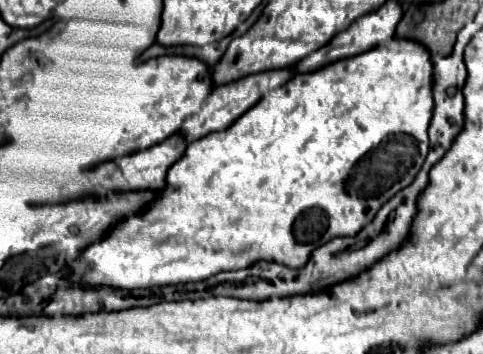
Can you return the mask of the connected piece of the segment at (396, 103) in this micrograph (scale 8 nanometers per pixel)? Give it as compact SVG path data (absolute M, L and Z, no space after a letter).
M392 38L384 45L376 45L376 49L370 49L368 53L360 53L360 57L334 61L332 65L326 65L324 69L312 73L296 73L292 81L288 81L280 89L274 89L272 93L266 93L252 109L248 109L248 113L244 113L238 121L234 121L226 131L210 133L208 137L194 141L194 145L186 149L182 159L170 167L166 177L166 187L162 189L160 197L142 215L122 221L110 231L104 243L88 247L76 261L70 263L74 277L80 277L80 281L90 285L140 289L152 285L170 285L176 281L200 281L200 277L212 277L212 273L220 273L228 269L244 269L244 265L252 265L252 261L260 261L260 259L272 259L292 267L304 265L304 261L308 261L308 253L312 253L316 245L328 243L330 237L356 235L362 229L362 225L368 225L368 221L372 221L372 217L378 213L384 201L388 201L390 197L394 197L394 193L398 193L400 189L408 187L414 181L428 155L428 125L434 109L432 85L434 85L434 77L432 77L430 51L418 41L410 41L410 39Z

